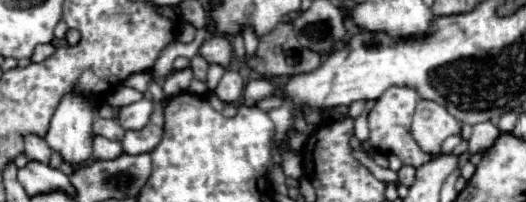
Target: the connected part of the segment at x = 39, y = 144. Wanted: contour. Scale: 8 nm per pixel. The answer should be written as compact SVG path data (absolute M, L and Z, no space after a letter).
M36 134L26 136L26 156L28 156L28 160L38 160L38 162L46 164L50 160L50 154L52 154L52 150L42 136L36 136Z

